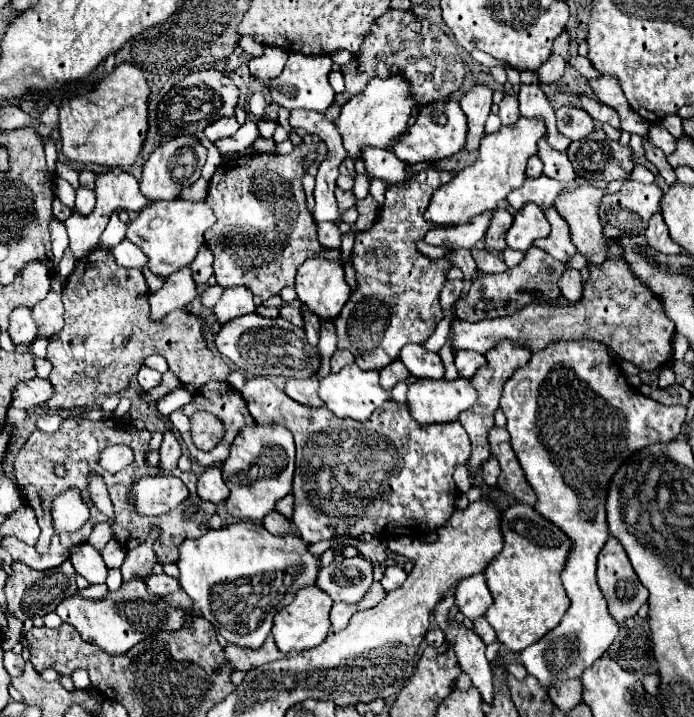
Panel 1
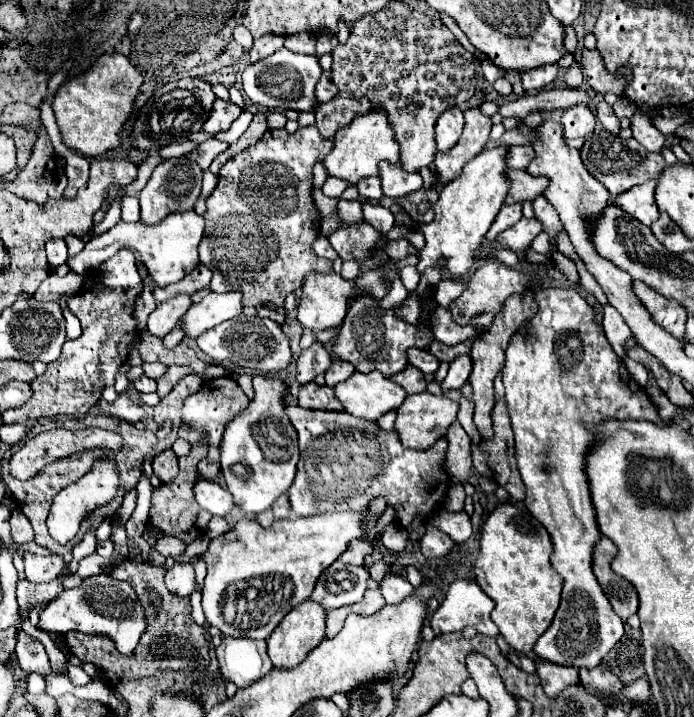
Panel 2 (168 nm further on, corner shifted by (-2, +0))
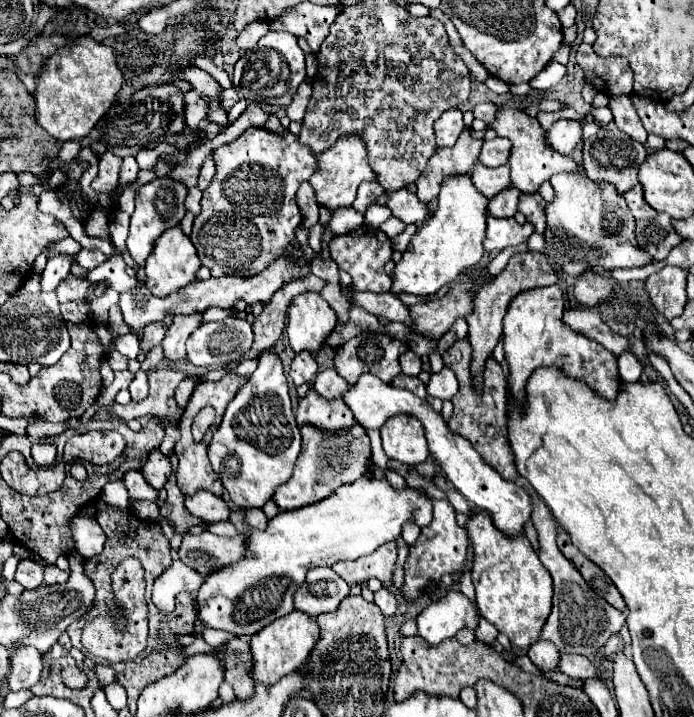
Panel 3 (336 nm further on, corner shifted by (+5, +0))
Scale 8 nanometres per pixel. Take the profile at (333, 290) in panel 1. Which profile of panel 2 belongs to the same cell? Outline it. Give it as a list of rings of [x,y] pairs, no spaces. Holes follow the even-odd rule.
[[[308,272],[298,302],[298,322],[304,330],[328,330],[340,326],[348,296],[354,290],[354,282],[344,280],[340,274],[330,272]]]

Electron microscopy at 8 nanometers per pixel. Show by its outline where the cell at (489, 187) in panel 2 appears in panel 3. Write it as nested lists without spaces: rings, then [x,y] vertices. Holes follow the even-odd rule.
[[[451,174],[441,184],[435,212],[413,234],[407,252],[395,266],[395,278],[391,292],[407,292],[415,296],[427,296],[441,286],[453,282],[467,268],[475,266],[483,256],[485,220],[489,198],[483,196],[471,180],[471,174]]]

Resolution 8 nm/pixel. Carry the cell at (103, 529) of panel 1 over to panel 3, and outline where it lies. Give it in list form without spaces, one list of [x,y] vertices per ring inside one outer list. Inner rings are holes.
[[[137,470],[125,472],[123,474],[123,482],[125,482],[125,488],[129,492],[129,500],[141,500],[141,498],[153,498],[153,500],[157,500],[157,490],[151,488],[145,482],[141,472],[137,472]]]

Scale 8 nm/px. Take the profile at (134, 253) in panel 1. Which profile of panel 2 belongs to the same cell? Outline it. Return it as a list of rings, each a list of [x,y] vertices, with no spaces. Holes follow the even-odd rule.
[[[124,248],[108,258],[104,264],[100,264],[100,282],[106,288],[138,286],[142,282],[142,276],[136,268],[136,258],[132,250]]]

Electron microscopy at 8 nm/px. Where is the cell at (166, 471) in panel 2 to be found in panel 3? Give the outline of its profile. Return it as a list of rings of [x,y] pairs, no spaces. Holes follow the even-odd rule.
[[[151,450],[141,472],[143,472],[147,484],[151,484],[153,488],[159,490],[165,486],[169,474],[171,474],[171,462],[161,450]]]

